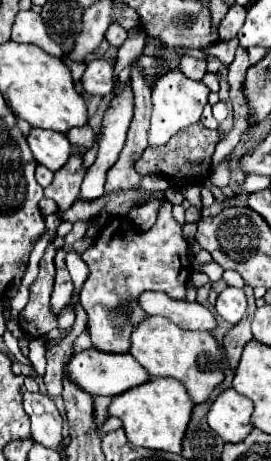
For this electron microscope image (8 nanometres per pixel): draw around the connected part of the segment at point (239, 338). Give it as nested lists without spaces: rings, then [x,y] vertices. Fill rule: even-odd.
[[[245,286],[243,288],[245,294],[247,294],[247,300],[249,300],[249,308],[245,312],[245,316],[241,318],[239,324],[235,324],[225,336],[223,336],[223,354],[225,354],[225,360],[227,360],[227,366],[229,370],[235,370],[237,364],[239,364],[239,358],[241,358],[241,350],[245,346],[245,342],[249,342],[253,338],[251,334],[251,320],[253,320],[253,312],[255,312],[255,298],[253,298],[253,288]]]

